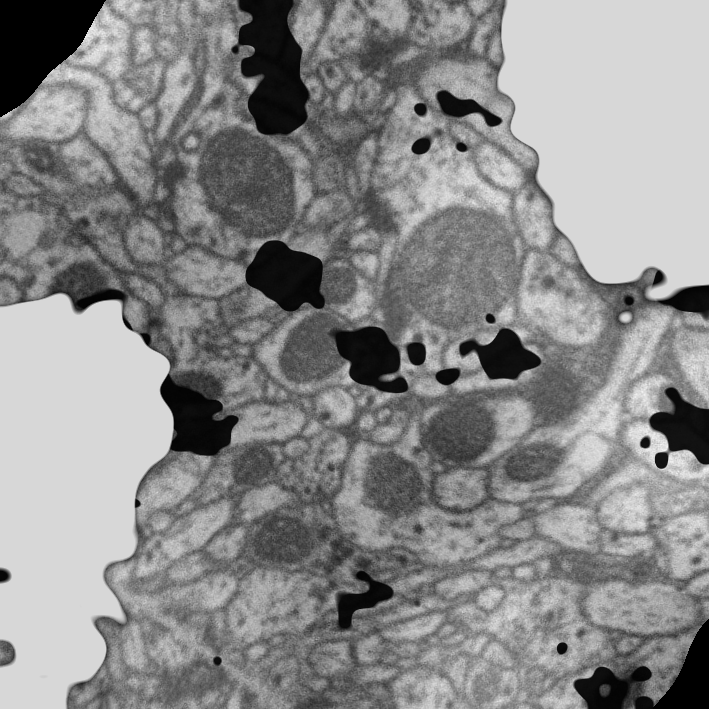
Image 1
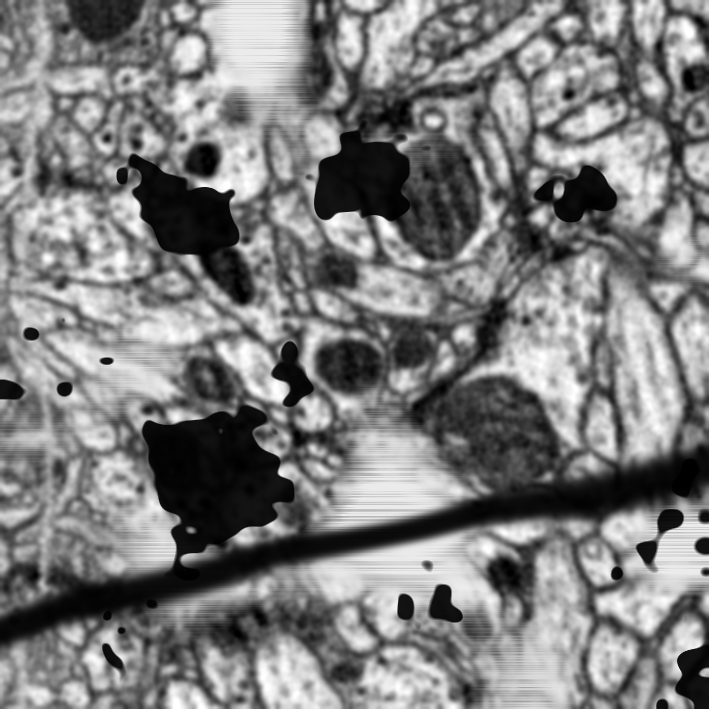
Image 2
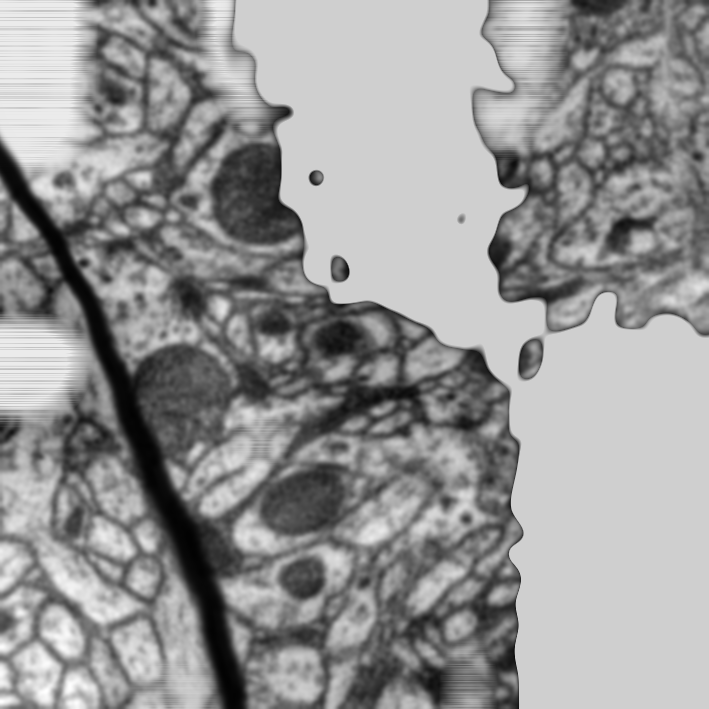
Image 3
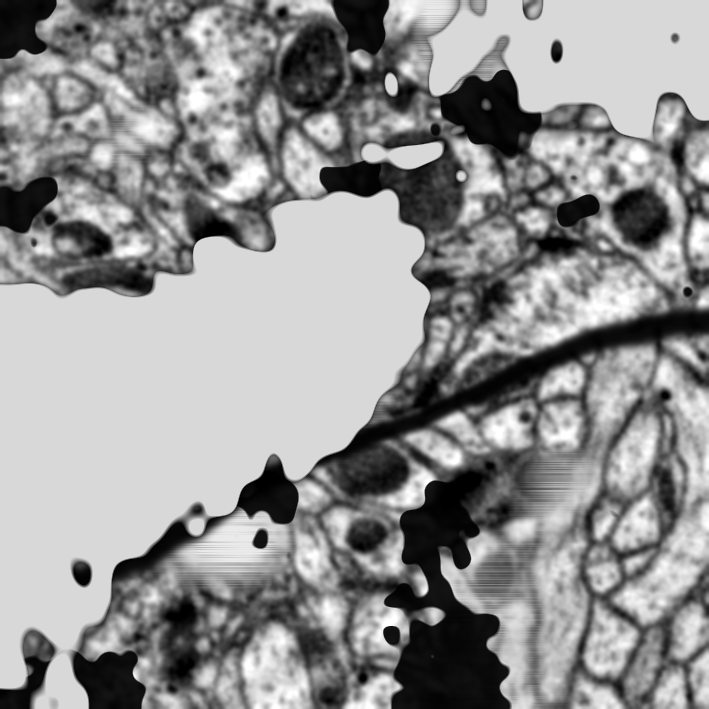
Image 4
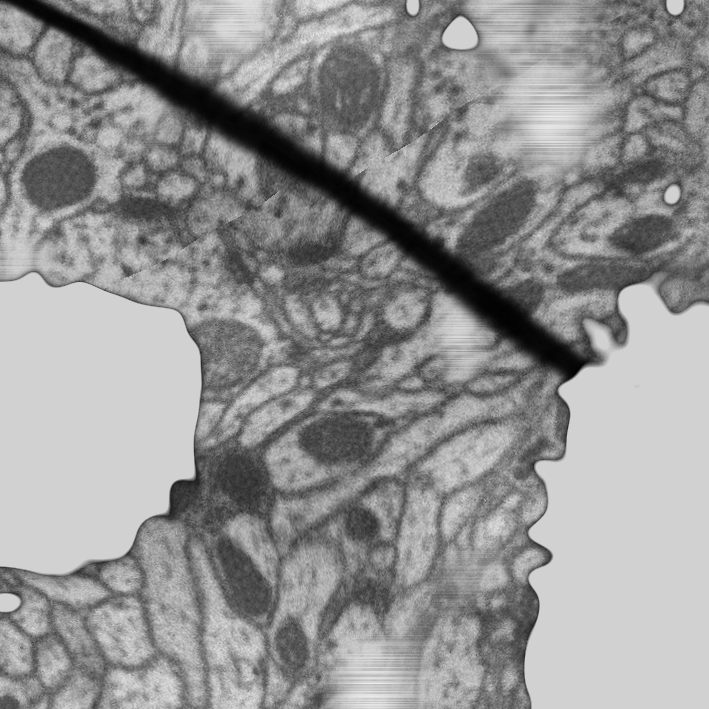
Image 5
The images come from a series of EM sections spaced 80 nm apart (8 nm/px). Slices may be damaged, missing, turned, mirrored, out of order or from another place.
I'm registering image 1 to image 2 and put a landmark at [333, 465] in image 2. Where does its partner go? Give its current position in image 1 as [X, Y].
[386, 420]

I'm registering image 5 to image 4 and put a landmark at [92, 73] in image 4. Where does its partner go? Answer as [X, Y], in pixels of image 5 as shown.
[648, 68]

